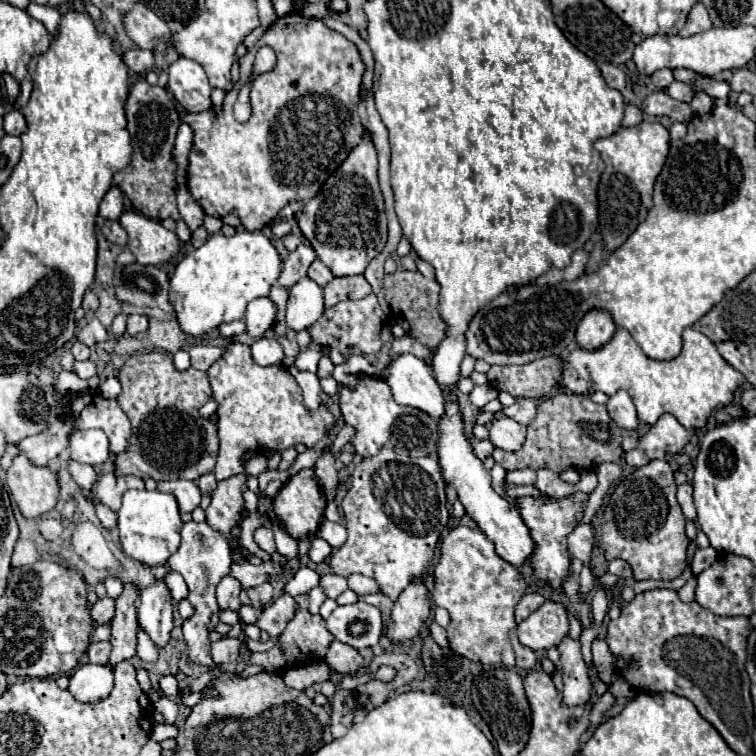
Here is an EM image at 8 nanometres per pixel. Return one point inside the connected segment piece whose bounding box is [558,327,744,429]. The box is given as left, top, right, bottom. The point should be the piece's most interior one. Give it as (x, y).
(690, 386)

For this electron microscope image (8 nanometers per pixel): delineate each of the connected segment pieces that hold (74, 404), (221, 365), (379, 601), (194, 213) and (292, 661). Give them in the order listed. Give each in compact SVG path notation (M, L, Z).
M86 393L74 397L72 401L68 399L68 415L72 415L74 425L78 429L88 427L102 429L108 435L112 455L128 451L132 429L126 413L118 407L116 399L104 399L98 393L92 393L88 397Z
M238 341L228 343L224 349L224 355L206 371L212 399L218 403L220 451L214 469L218 481L244 473L240 459L248 451L284 451L294 445L314 447L336 425L332 411L324 403L316 409L308 409L304 405L302 389L284 367L256 365L250 355L250 347Z
M374 593L374 595L362 595L360 597L364 603L370 603L370 605L374 605L376 609L380 609L380 613L382 613L382 623L384 623L384 627L386 627L386 623L388 623L388 619L390 619L390 609L392 609L392 601L384 595L384 593Z
M188 185L180 187L176 195L178 195L178 211L180 211L182 219L184 219L184 221L186 221L186 225L194 231L198 225L202 225L204 209L194 201L194 197L190 195Z
M300 595L300 597L296 597L296 601L300 605L300 611L286 625L286 629L280 635L276 647L266 651L266 653L252 653L252 663L262 665L264 671L284 673L284 671L288 671L292 667L302 667L302 665L306 665L310 661L318 661L318 659L324 657L326 647L334 641L332 633L328 633L328 629L326 629L326 621L320 615L310 615L308 613L308 595Z

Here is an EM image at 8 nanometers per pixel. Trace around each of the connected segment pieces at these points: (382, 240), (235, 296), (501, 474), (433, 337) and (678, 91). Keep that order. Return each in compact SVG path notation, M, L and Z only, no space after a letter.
M370 135L348 155L348 161L328 177L324 189L308 201L298 217L302 235L334 277L362 275L386 245L386 213L378 185L378 159Z
M240 229L232 237L222 233L210 235L202 247L190 251L176 265L170 279L170 301L184 333L202 335L220 323L242 319L248 301L270 293L280 277L280 269L280 255L262 231Z
M494 465L492 467L492 471L490 471L490 475L492 475L492 487L494 487L494 491L505 497L504 487L502 487L502 483L504 483L504 477L506 477L506 471L500 467L500 465Z
M398 269L392 275L384 277L384 299L390 305L394 321L412 337L416 337L424 347L436 349L440 341L446 337L446 321L438 313L438 299L440 299L440 285L432 279L426 279L418 271L404 271Z
M674 81L670 87L666 87L666 93L676 99L676 101L686 101L690 103L692 101L692 95L694 95L694 89L686 83L680 83L680 81Z

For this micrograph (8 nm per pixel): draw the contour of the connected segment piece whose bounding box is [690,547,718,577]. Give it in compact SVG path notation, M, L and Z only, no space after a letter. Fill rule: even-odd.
M706 547L706 549L698 549L696 553L694 553L694 561L690 563L690 567L692 567L692 575L694 577L698 577L702 571L706 571L712 563L716 561L716 551L712 549L712 547Z

